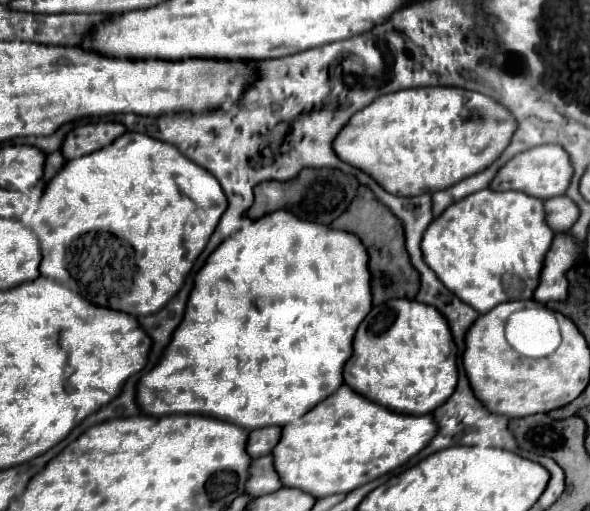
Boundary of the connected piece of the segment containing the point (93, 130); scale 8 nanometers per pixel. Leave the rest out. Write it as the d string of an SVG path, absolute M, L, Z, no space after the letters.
M98 122L98 124L82 124L70 130L62 142L62 156L66 160L80 158L86 154L92 154L104 146L108 146L112 140L122 136L126 132L124 124L120 122Z

